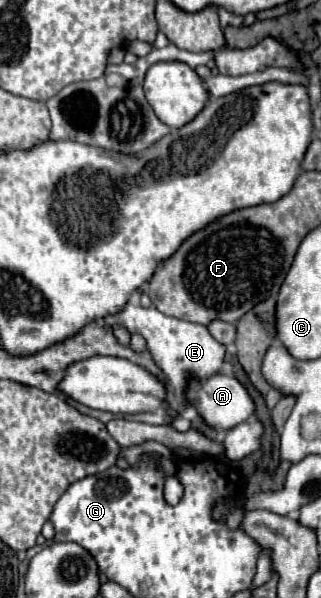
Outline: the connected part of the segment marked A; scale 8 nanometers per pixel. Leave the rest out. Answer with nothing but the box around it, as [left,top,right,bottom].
[187,374,255,430]

